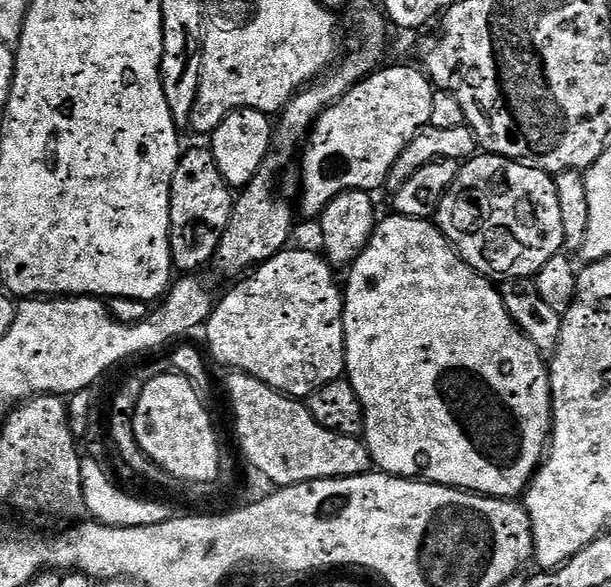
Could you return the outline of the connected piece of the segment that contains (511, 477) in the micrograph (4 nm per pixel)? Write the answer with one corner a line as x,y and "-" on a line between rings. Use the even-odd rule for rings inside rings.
399,215
389,216
385,221
383,218
376,228
373,229
372,238
368,240
368,246
361,251
347,270
347,273
349,272
348,286
345,284
342,289
344,294
344,368
346,370
346,380
352,386
352,390
358,395
358,399
364,408
364,432
362,440
368,446
375,468
381,473
390,473
394,477
423,479
432,482
434,485
449,485
452,489
463,489
469,493
479,493
482,497
519,498
524,490
528,488
528,483
532,480
533,473
540,468
540,462
544,460
548,447
548,438
552,432
552,392
550,391
550,381
548,379
549,366
546,364
545,354
540,353
538,347
534,347
534,343
530,343
530,339
526,339
524,332
512,322
512,317
506,311
506,307
500,298
499,288
485,274
477,273
476,270
471,269
461,259
459,253
448,244
448,240
444,238
443,233
436,228
431,220
420,220
416,217
403,217

